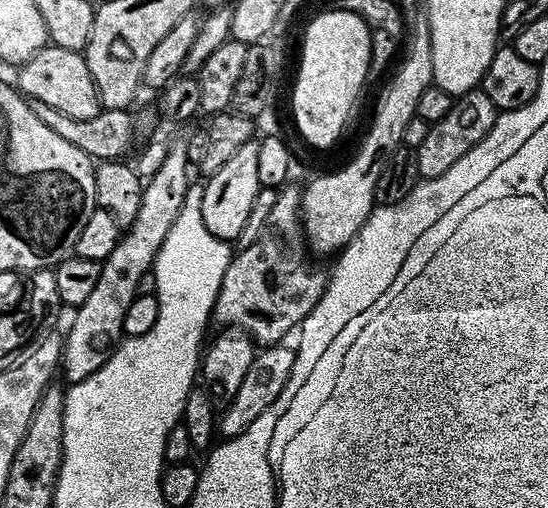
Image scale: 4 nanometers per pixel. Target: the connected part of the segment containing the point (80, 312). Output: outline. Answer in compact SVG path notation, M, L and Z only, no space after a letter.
M172 141L167 148L165 161L151 178L146 179L141 196L141 208L137 208L137 216L126 227L120 237L117 248L104 260L101 276L97 276L97 284L93 292L74 311L75 319L71 322L67 334L63 338L63 357L61 374L67 377L68 383L80 382L97 368L101 368L109 360L124 337L123 321L129 304L139 294L141 276L152 269L155 257L159 255L161 244L165 244L165 236L169 236L169 228L173 220L177 220L177 212L181 212L183 201L187 195L189 179L187 179L187 143Z

